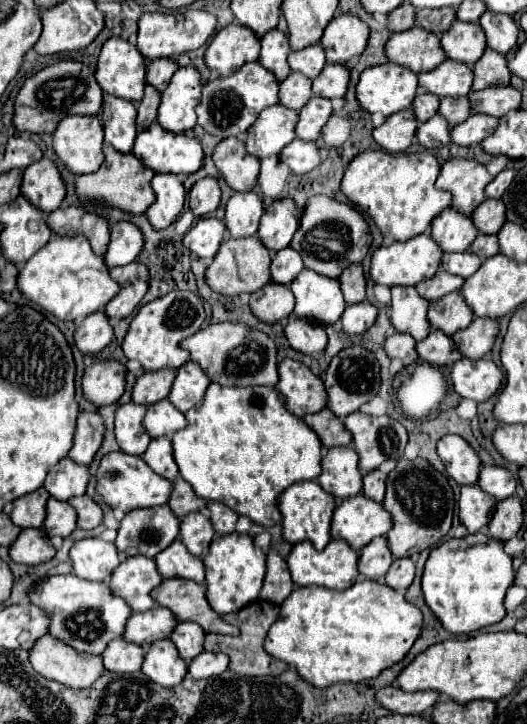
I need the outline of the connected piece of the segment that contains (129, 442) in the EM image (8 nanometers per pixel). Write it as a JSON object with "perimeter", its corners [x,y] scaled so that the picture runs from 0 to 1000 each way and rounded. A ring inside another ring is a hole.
{"perimeter":[[[256,555],[226,561],[218,569],[218,602],[230,622],[241,627],[268,630],[287,610],[287,602],[271,591],[275,569],[279,569],[279,561],[268,561]]]}

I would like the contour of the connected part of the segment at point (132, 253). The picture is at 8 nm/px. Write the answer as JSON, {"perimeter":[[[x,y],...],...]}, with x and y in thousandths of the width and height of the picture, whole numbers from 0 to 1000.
{"perimeter":[[[230,304],[222,309],[214,309],[211,315],[211,334],[207,334],[207,345],[199,351],[203,367],[233,367],[252,362],[268,345],[271,345],[271,323],[268,318],[241,304]]]}

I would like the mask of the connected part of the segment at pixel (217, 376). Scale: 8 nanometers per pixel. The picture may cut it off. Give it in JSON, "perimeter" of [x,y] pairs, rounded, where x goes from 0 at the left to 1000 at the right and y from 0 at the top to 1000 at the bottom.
{"perimeter":[[[461,445],[400,448],[389,456],[351,467],[343,481],[359,483],[362,497],[374,500],[404,528],[423,533],[522,533],[529,525],[522,472],[503,459],[472,453]]]}

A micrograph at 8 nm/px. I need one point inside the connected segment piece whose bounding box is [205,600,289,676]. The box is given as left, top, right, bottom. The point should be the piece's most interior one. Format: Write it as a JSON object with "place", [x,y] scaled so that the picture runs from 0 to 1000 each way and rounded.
{"place":[471,907]}

